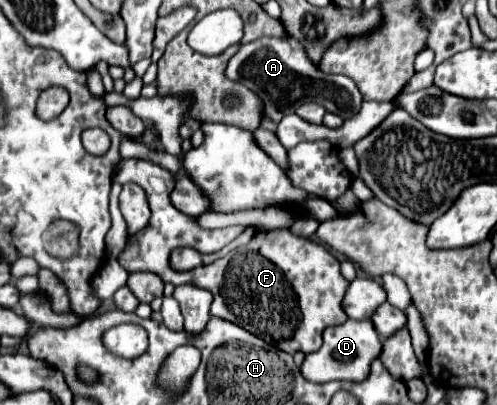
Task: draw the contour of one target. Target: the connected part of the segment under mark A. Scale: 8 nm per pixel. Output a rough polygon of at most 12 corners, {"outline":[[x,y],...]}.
{"outline":[[294,39],[240,45],[226,75],[278,123],[316,101],[358,113],[352,79],[322,73]]}

